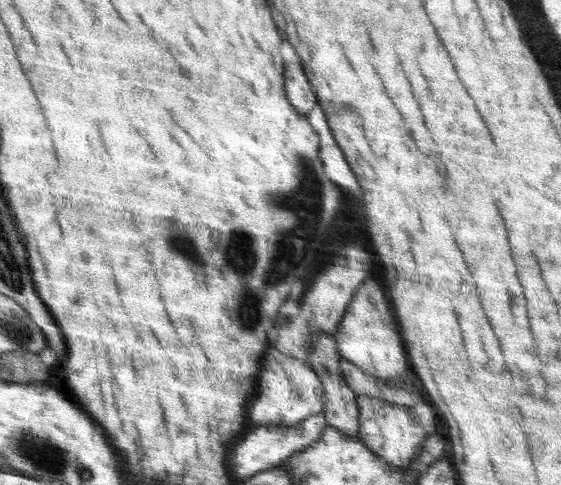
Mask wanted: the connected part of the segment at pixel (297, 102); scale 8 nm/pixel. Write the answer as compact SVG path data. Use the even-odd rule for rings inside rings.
M296 62L286 64L286 70L283 72L285 81L286 98L300 114L306 114L312 110L312 106L316 104L316 96L314 90L308 82L308 78L304 76L302 68Z

